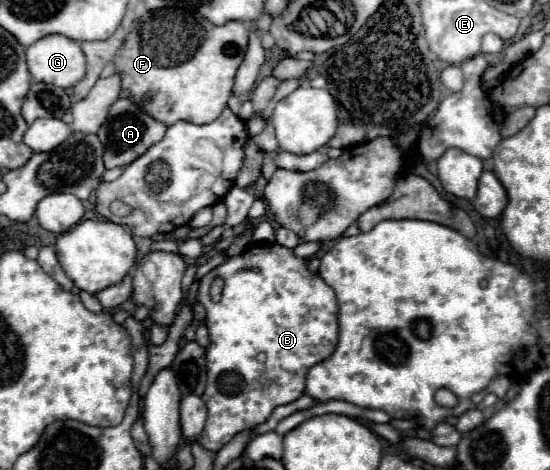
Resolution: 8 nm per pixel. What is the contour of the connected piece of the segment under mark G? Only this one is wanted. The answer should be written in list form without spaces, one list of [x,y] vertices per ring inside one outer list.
[[[51,34],[27,46],[27,66],[33,82],[69,88],[85,74],[85,58],[79,42]]]

